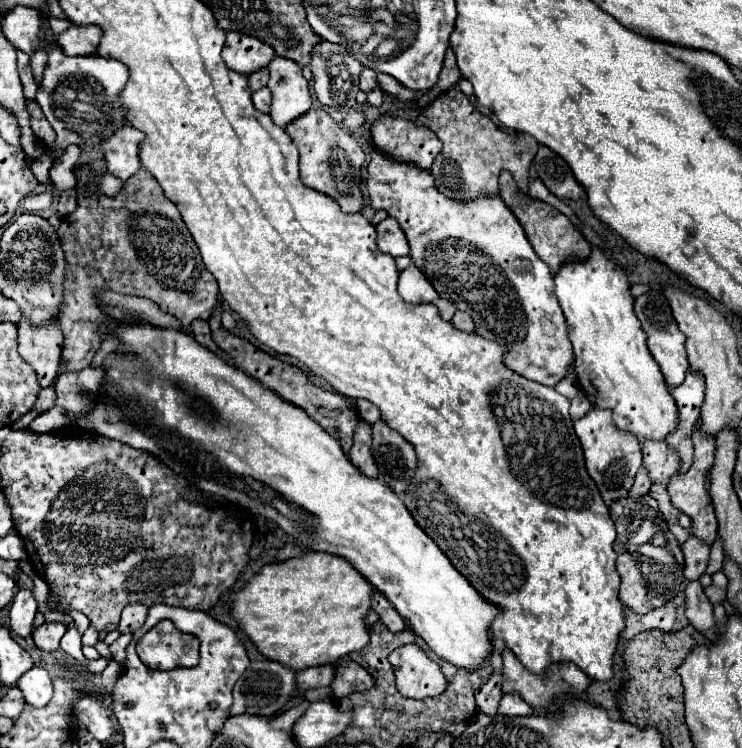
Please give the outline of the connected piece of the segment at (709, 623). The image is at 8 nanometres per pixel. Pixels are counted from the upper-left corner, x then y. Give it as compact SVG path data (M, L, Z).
M690 581L684 589L686 593L686 617L688 621L702 633L714 629L714 613L712 603L708 601L700 581Z

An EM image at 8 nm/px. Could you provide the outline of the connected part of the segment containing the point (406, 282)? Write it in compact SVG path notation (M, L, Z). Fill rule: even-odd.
M408 265L400 273L398 293L408 303L432 303L432 301L438 299L438 293L432 289L428 279L414 265Z

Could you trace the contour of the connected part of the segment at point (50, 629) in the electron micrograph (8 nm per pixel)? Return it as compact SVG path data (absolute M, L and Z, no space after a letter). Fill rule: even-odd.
M44 623L40 627L34 629L32 639L36 643L36 647L44 653L52 653L60 647L60 639L66 633L66 625L62 623Z

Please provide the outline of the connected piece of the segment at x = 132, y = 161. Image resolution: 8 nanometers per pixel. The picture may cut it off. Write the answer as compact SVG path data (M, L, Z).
M128 125L128 129L120 129L120 133L114 133L112 137L108 137L108 141L102 143L108 171L114 177L128 181L142 167L140 163L142 141L144 133Z

